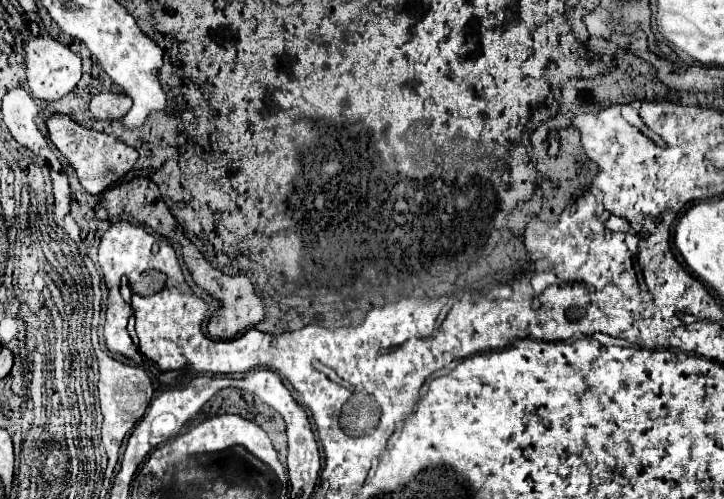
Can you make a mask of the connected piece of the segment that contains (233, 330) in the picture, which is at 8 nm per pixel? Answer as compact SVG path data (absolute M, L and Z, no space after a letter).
M190 239L182 245L182 259L186 261L186 267L190 269L194 283L198 287L202 287L204 291L208 291L216 301L220 301L220 309L214 311L214 315L208 321L208 333L214 339L232 339L238 333L246 331L248 327L252 327L252 325L256 325L256 323L260 323L264 319L264 305L258 299L258 295L254 293L254 287L252 287L252 283L250 283L250 279L246 275L230 277L230 275L224 275L222 271L214 269L202 257L202 253L196 249L196 245Z

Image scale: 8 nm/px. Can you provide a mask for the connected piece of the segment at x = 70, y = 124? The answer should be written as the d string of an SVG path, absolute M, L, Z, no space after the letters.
M58 113L56 115L46 115L44 123L46 123L46 129L48 129L50 141L70 161L70 165L74 167L82 187L92 195L100 195L108 187L118 183L124 177L124 173L128 173L138 159L138 151L134 147L126 145L124 141L120 141L114 135L106 135L106 133L100 133L100 131L86 129L86 127L78 125L76 121L72 121L68 115L58 115Z

